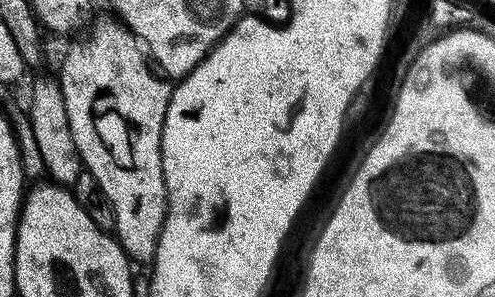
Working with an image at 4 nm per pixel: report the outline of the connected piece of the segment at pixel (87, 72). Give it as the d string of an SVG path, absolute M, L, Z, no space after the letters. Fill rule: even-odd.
M109 18L89 24L90 36L67 49L56 78L64 93L72 141L76 141L83 168L98 182L114 210L113 230L118 242L131 260L150 261L166 216L162 122L172 87L156 73L130 28L117 18Z

